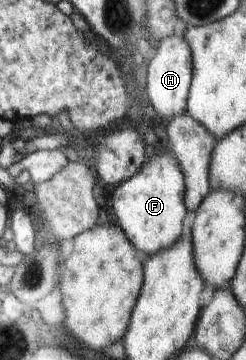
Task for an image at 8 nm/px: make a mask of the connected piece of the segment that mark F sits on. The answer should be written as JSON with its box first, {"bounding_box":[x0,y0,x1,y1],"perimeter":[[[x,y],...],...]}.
{"bounding_box":[113,147,187,255],"perimeter":[[[161,147],[144,163],[133,177],[123,181],[113,191],[113,213],[133,247],[139,253],[153,255],[173,247],[183,233],[183,219],[187,215],[185,205],[185,173],[175,157]]]}

